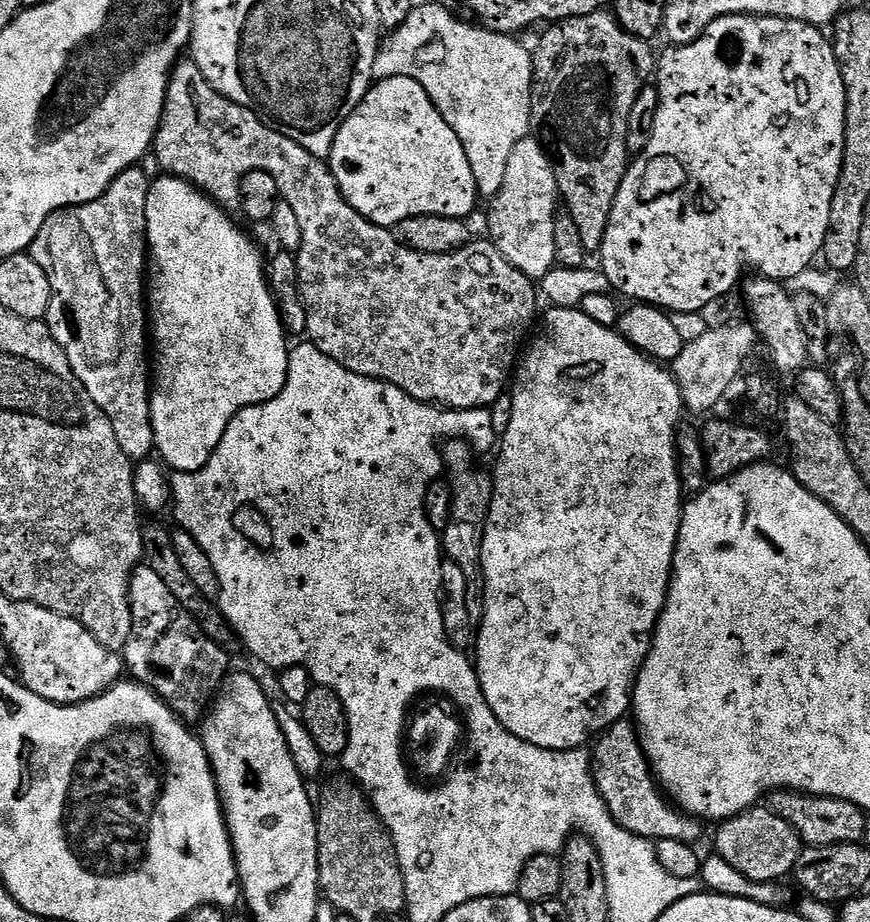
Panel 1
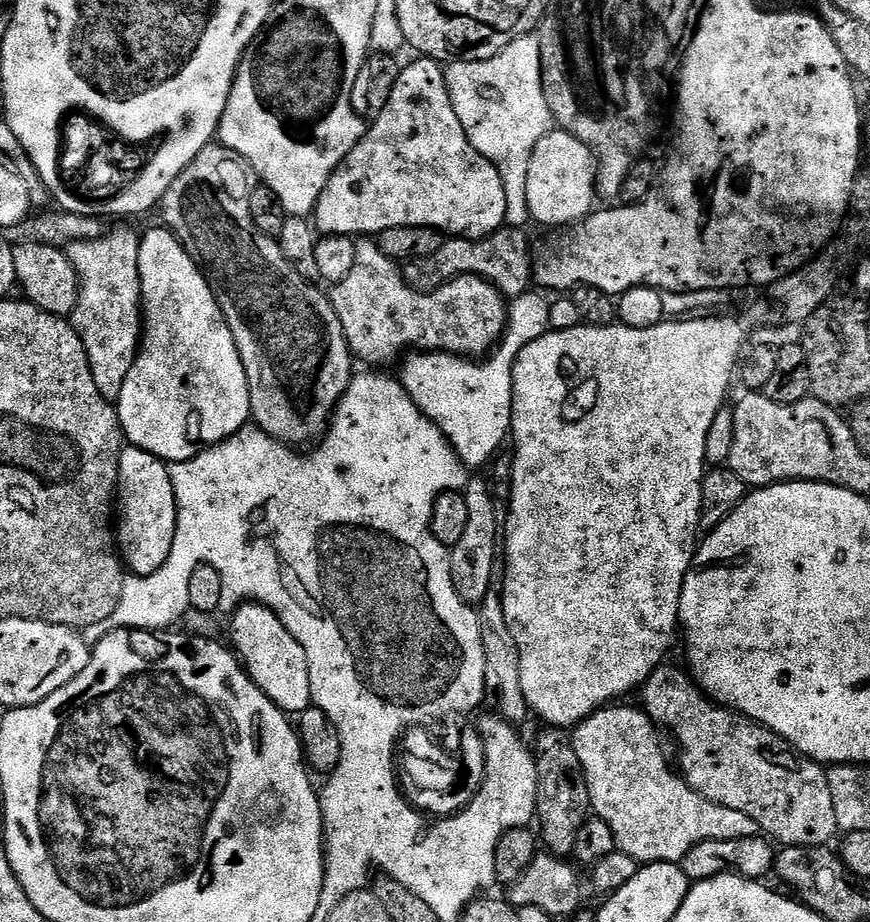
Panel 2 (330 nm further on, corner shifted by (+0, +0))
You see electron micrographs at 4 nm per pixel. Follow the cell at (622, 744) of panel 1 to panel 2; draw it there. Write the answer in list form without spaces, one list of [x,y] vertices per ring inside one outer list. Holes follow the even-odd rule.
[[[605,706],[592,716],[587,716],[576,725],[571,733],[572,745],[574,746],[574,754],[578,754],[578,762],[582,766],[582,774],[584,781],[588,787],[590,794],[590,802],[592,803],[591,811],[600,818],[613,831],[614,842],[619,851],[625,852],[630,858],[636,860],[640,866],[652,863],[677,863],[682,857],[689,852],[694,846],[698,846],[702,842],[730,842],[730,838],[750,838],[751,836],[761,835],[760,828],[754,822],[754,818],[746,818],[746,814],[742,814],[738,810],[730,810],[726,806],[718,806],[714,802],[710,802],[706,798],[702,798],[702,794],[698,794],[688,783],[684,781],[683,775],[674,773],[668,769],[668,760],[664,757],[664,752],[660,749],[660,740],[656,737],[658,733],[657,725],[652,723],[649,716],[639,707],[636,708],[616,708],[620,706]]]

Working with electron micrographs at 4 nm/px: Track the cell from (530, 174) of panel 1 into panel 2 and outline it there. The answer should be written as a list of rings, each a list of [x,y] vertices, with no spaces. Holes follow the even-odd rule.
[[[549,130],[544,133],[528,153],[523,165],[525,168],[522,199],[533,221],[537,220],[538,223],[552,228],[548,230],[560,230],[583,220],[593,211],[590,156],[590,150],[584,143],[568,132]]]

